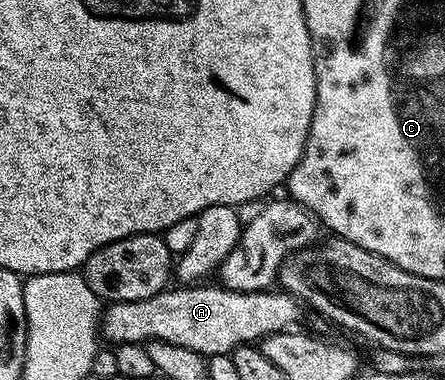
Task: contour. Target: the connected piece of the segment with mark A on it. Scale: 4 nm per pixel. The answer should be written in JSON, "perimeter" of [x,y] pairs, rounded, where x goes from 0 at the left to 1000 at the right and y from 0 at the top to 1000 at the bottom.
{"perimeter":[[[382,753],[371,766],[312,795],[247,797],[234,813],[222,845],[225,871],[256,908],[312,905],[337,895],[393,900],[398,911],[420,911],[449,937],[501,937],[521,932],[539,905],[584,900],[620,874],[652,871],[676,842],[681,800],[665,779],[638,763],[598,763],[593,768],[530,768],[517,758],[481,753]]]}

